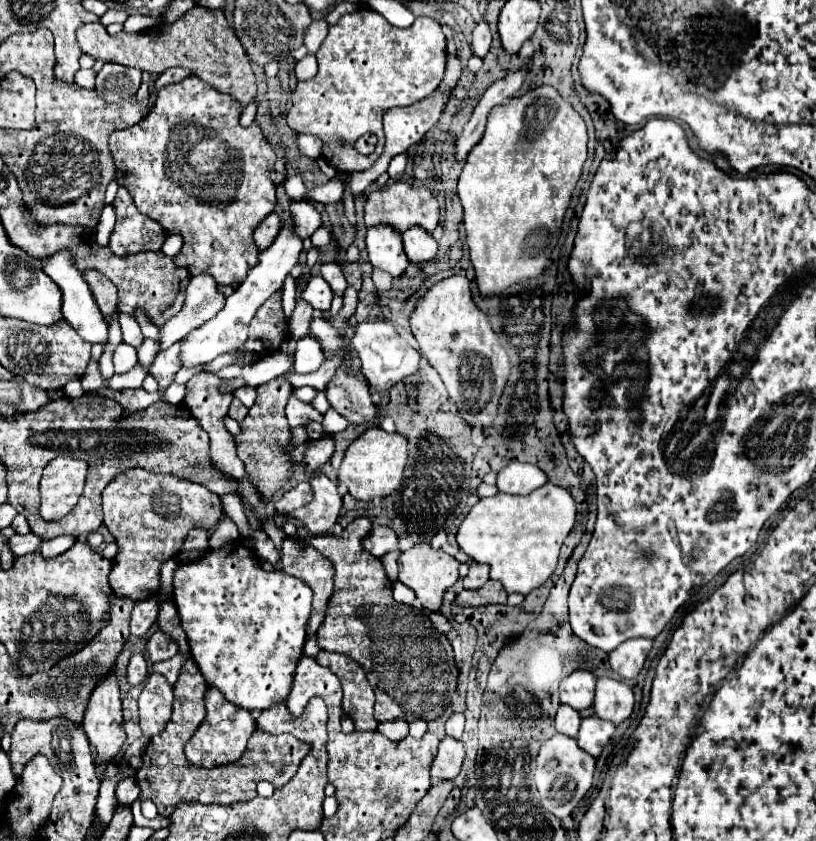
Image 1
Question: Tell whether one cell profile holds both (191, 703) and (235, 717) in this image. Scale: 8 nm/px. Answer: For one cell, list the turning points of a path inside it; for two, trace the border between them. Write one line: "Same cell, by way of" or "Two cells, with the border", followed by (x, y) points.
Two cells, with the border (208, 687), (204, 697), (206, 706), (205, 719), (199, 724), (199, 727), (195, 730), (195, 733), (191, 736), (184, 749), (185, 756), (189, 760)

